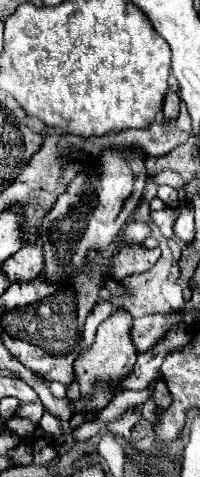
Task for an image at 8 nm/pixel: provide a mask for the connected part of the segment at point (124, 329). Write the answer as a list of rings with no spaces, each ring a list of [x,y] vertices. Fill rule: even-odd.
[[[125,308],[113,310],[113,314],[101,322],[89,350],[85,354],[79,354],[79,358],[75,360],[75,378],[79,380],[81,394],[85,394],[85,396],[91,394],[93,384],[97,380],[119,380],[133,370],[137,352],[135,352],[133,340],[131,340],[131,326],[133,326],[133,316]]]

